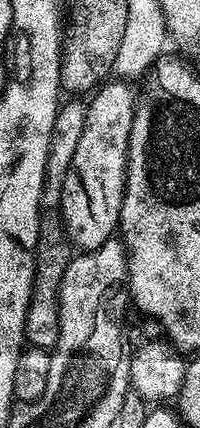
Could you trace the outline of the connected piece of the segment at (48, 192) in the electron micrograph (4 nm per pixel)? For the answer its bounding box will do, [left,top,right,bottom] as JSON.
[24,98,84,350]

